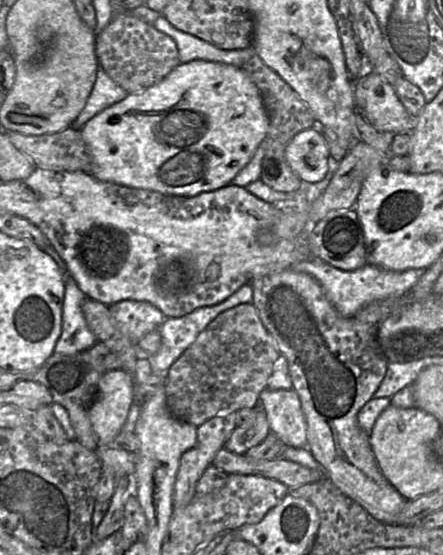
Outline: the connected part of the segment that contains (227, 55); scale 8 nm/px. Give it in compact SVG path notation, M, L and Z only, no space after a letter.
M164 16L156 19L153 26L175 42L180 63L204 60L242 67L252 55L256 54L252 44L237 50L219 49L194 35L176 29Z

